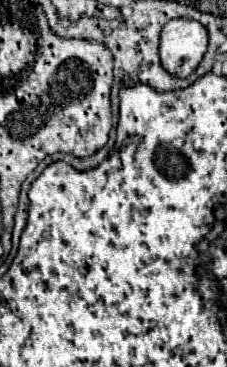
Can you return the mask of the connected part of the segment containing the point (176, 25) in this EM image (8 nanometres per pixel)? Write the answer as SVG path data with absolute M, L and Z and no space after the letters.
M171 19L161 31L161 63L177 75L187 77L201 63L209 45L207 29L193 19Z

